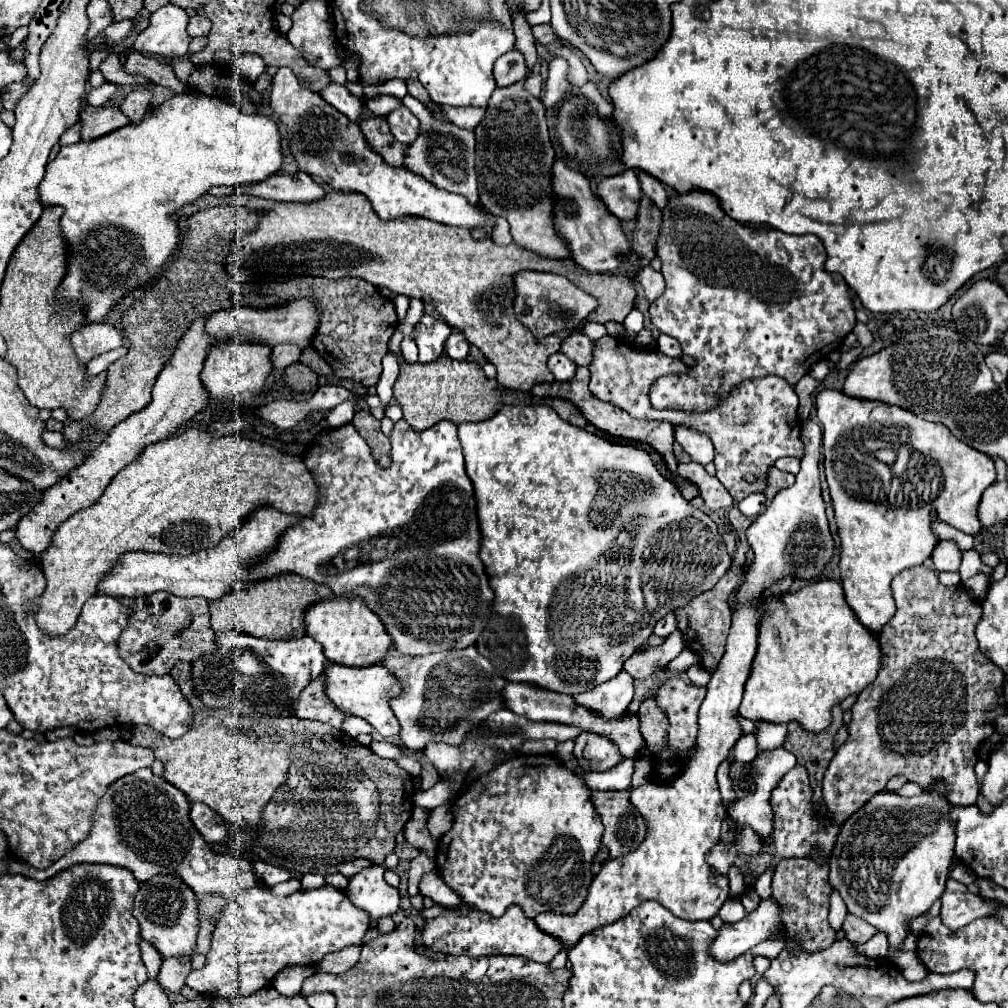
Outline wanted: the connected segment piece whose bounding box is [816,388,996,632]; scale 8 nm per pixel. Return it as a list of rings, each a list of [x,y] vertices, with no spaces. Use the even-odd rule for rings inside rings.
[[[824,388],[816,394],[816,412],[824,432],[824,468],[840,538],[840,576],[846,602],[868,630],[880,632],[882,626],[896,612],[890,590],[892,578],[906,568],[926,562],[938,542],[930,530],[932,508],[936,508],[940,520],[948,522],[950,526],[966,534],[980,532],[980,520],[976,508],[982,492],[996,480],[994,460],[970,448],[968,444],[960,442],[956,436],[952,436],[952,432],[944,424],[926,422],[920,416],[902,410],[900,406],[878,404],[874,400],[854,400],[852,396],[846,396],[844,392],[834,388]],[[868,440],[888,440],[892,448],[898,448],[902,456],[904,452],[908,452],[904,470],[900,472],[896,464],[892,464],[890,478],[882,480],[880,462],[864,444]]]

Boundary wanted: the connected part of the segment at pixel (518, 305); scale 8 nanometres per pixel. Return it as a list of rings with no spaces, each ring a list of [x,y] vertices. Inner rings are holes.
[[[520,272],[514,278],[516,282],[516,300],[514,312],[526,328],[532,330],[534,336],[542,338],[554,334],[558,330],[576,330],[588,314],[596,308],[596,298],[576,288],[568,278],[550,274],[550,272]]]

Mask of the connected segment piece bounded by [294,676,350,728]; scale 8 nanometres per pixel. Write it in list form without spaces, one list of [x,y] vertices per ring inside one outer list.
[[[318,676],[310,682],[310,686],[302,692],[302,696],[294,702],[294,716],[308,718],[308,720],[320,720],[334,728],[342,728],[342,722],[350,718],[346,712],[338,712],[334,704],[330,704],[330,698],[326,696],[326,676]]]

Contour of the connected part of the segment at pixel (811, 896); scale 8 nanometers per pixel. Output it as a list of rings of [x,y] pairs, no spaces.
[[[818,856],[782,858],[772,878],[772,896],[782,908],[782,920],[790,936],[798,938],[806,952],[818,952],[828,948],[836,936],[836,932],[828,924],[828,894],[832,890],[828,872],[828,864],[818,862]]]

